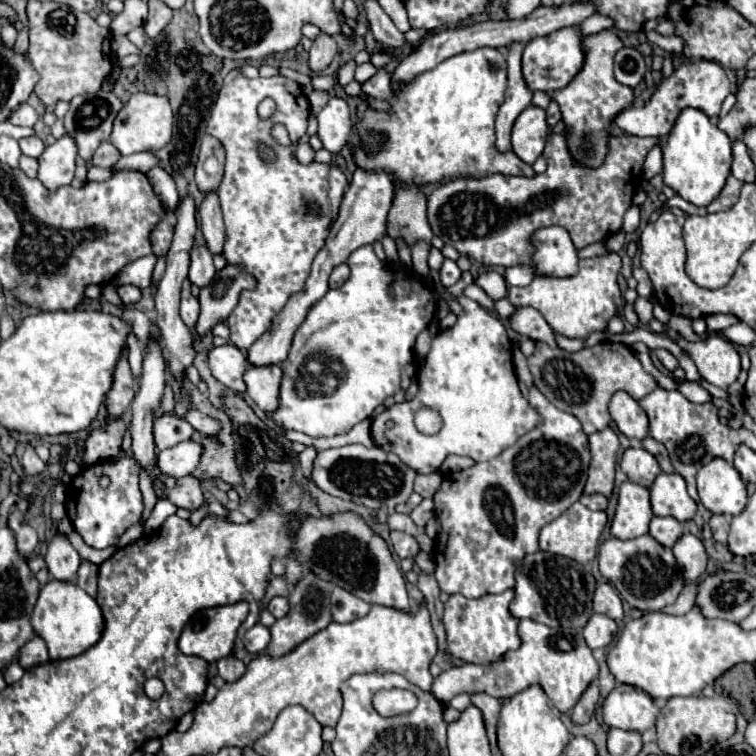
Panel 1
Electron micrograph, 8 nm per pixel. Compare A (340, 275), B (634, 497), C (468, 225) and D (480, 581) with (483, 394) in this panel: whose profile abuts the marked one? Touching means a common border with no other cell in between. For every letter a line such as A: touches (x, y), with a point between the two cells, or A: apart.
A: apart
B: apart
C: apart
D: touches (519, 436)

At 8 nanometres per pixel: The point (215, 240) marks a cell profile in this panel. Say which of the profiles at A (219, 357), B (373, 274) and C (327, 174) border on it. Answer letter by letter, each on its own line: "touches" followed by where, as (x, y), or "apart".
A: apart
B: apart
C: touches (222, 220)

